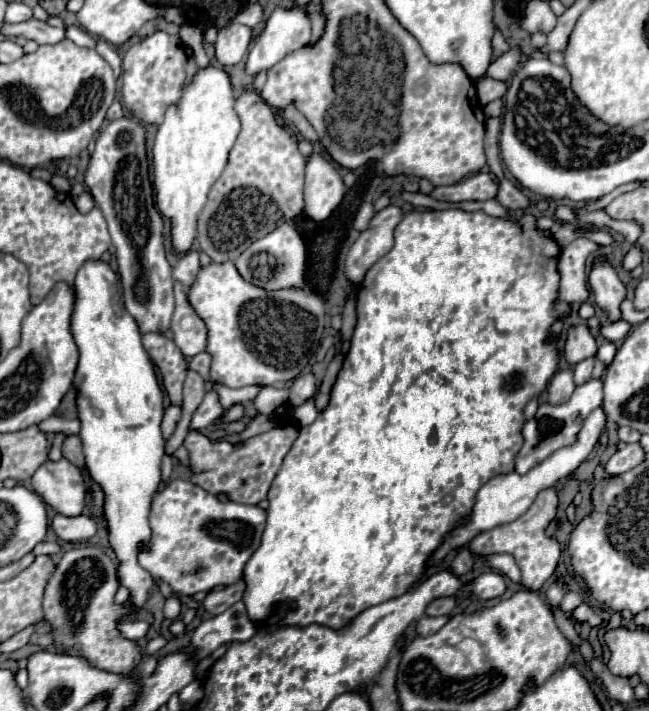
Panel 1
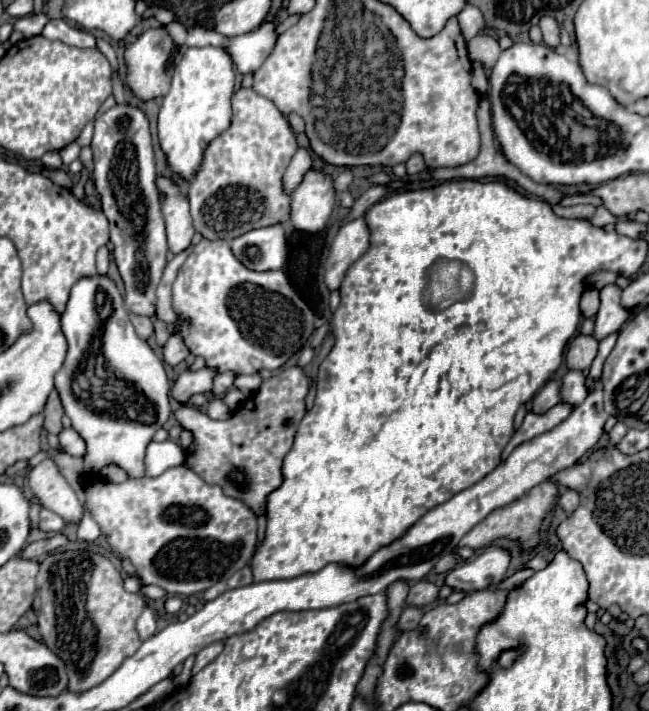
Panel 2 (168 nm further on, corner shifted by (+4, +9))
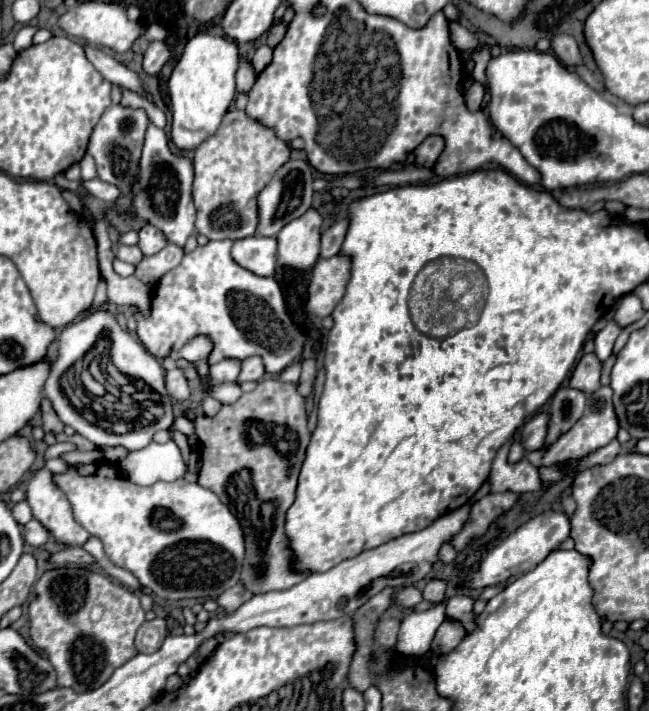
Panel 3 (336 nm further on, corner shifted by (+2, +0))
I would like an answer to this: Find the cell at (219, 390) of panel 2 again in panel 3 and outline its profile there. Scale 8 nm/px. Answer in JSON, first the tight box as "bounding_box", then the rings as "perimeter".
{"bounding_box":[238,356,264,384],"perimeter":[[[252,356],[248,360],[242,362],[242,370],[240,370],[240,376],[238,376],[238,384],[242,382],[250,382],[250,380],[262,380],[264,378],[264,366],[262,366],[262,360],[258,356]]]}

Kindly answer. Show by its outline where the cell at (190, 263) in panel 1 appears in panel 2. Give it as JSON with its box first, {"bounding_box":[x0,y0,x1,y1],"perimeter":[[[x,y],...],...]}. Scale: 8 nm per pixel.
{"bounding_box":[156,175,194,253],"perimeter":[[[156,175],[156,187],[160,193],[160,205],[166,221],[166,235],[168,235],[168,249],[172,253],[180,253],[192,241],[194,227],[190,217],[190,205],[186,195],[182,195],[176,181],[164,175]]]}

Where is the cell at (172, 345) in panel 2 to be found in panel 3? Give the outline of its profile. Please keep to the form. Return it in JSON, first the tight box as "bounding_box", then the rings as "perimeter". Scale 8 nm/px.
{"bounding_box":[166,368,190,400],"perimeter":[[[180,368],[176,370],[168,370],[166,372],[166,388],[170,392],[170,396],[174,400],[186,400],[190,396],[190,388],[188,388],[188,382],[186,382],[186,376]]]}

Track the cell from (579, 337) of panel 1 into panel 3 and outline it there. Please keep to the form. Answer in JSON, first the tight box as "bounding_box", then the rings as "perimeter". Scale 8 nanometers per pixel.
{"bounding_box":[568,354,602,392],"perimeter":[[[584,354],[576,364],[568,384],[582,392],[594,392],[600,388],[600,372],[602,372],[602,362],[598,360],[598,356]]]}

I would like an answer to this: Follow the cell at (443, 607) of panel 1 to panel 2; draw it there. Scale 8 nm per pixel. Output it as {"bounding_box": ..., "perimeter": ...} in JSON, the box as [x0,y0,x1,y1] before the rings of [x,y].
{"bounding_box":[406,581,438,607],"perimeter":[[[416,581],[416,583],[410,585],[406,603],[414,605],[414,607],[420,607],[420,605],[426,605],[426,603],[434,603],[436,597],[438,597],[438,587],[434,583],[430,583],[430,581]]]}

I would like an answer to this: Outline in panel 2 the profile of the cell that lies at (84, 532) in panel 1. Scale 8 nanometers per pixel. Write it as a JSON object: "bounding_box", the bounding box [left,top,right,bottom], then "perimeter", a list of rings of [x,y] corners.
{"bounding_box":[38,509,66,533],"perimeter":[[[46,509],[40,511],[40,521],[38,521],[38,529],[40,529],[40,531],[46,531],[46,533],[48,533],[48,531],[58,533],[64,525],[66,525],[64,519],[58,517],[58,515],[54,515],[52,511],[46,511]]]}

